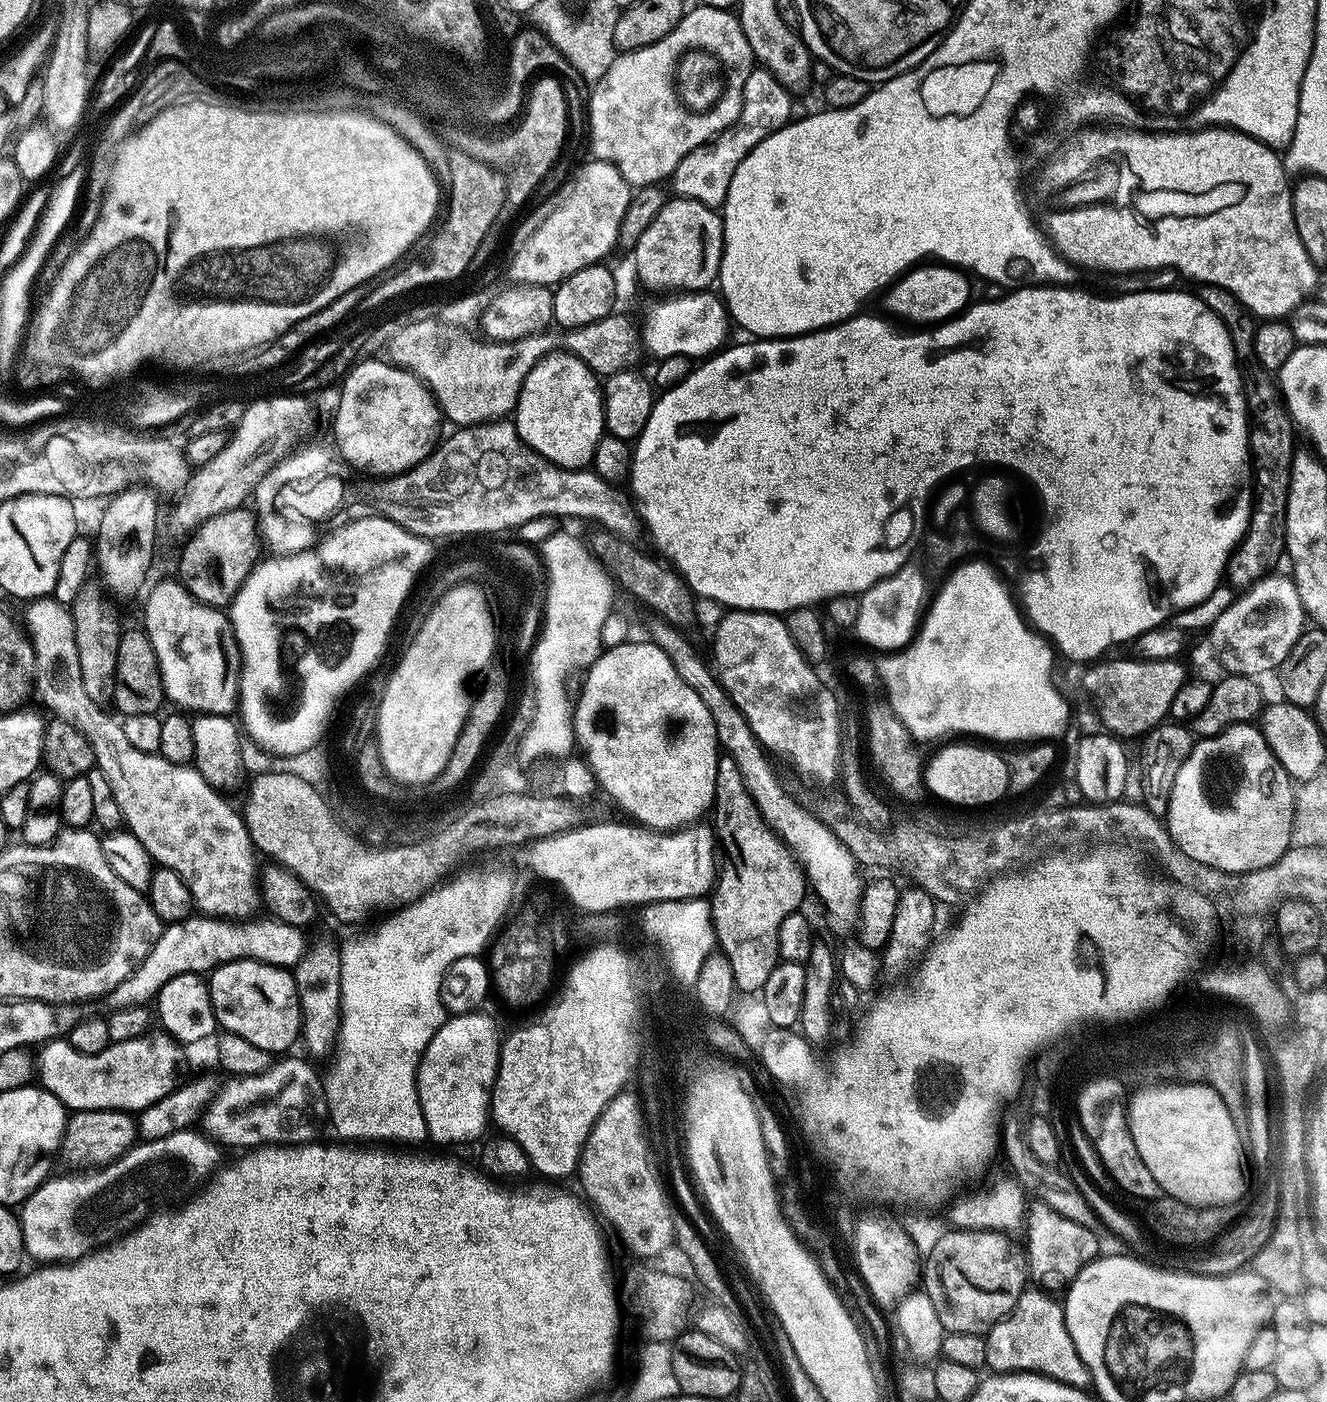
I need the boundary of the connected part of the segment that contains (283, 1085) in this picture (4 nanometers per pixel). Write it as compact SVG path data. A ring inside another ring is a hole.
M280 1058L275 1062L272 1062L268 1068L262 1070L260 1073L254 1073L252 1076L240 1076L233 1075L231 1078L228 1078L224 1084L219 1085L218 1091L214 1099L208 1103L208 1107L204 1109L202 1113L202 1124L204 1122L203 1131L206 1133L207 1139L221 1145L227 1146L229 1144L232 1148L240 1148L236 1150L251 1150L254 1148L259 1148L265 1144L306 1144L317 1139L316 1136L320 1132L320 1127L325 1127L326 1117L328 1114L328 1099L324 1096L324 1082L321 1076L321 1073L318 1071L315 1072L310 1065L307 1064L304 1060L284 1060L288 1058Z

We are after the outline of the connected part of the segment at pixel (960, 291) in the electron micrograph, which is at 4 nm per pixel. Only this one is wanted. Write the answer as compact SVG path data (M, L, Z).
M945 264L926 265L909 269L889 285L883 293L882 302L887 315L894 314L904 320L920 323L917 325L928 326L959 315L969 305L970 278L963 269Z

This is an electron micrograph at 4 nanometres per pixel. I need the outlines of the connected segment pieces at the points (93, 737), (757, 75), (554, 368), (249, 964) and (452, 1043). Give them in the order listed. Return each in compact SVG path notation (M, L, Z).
M50 595L37 596L35 600L27 601L25 608L28 609L25 610L24 616L22 615L22 623L27 631L29 640L32 641L34 658L36 659L36 671L34 673L35 699L37 701L40 699L41 702L52 711L51 715L55 717L55 719L73 724L73 726L75 726L75 728L90 742L90 746L96 751L96 764L106 774L106 778L114 790L114 800L118 802L118 808L122 810L122 816L127 831L135 835L139 842L142 842L142 846L146 848L157 865L174 870L182 879L184 879L186 886L192 895L195 907L201 913L231 920L242 920L249 917L253 913L251 911L255 908L256 902L258 906L258 870L256 872L256 859L258 859L258 856L254 851L252 839L248 836L248 827L244 824L243 815L241 815L237 809L235 812L235 810L223 800L224 796L221 795L219 791L211 788L211 786L203 780L202 774L195 766L175 764L162 755L149 754L142 750L134 750L134 746L130 746L130 741L126 738L123 723L121 723L111 711L108 713L105 705L94 702L94 698L90 698L90 694L86 694L86 690L82 686L82 666L78 662L78 642L76 641L76 635L74 634L74 618L72 617L72 610L69 605L58 602L55 595Z
M763 66L753 67L746 78L746 86L742 90L742 110L738 118L730 127L715 138L703 144L701 148L690 150L682 162L678 162L675 172L670 177L670 185L677 197L685 200L697 200L707 208L719 209L724 203L726 194L730 190L730 178L734 178L734 170L770 134L777 132L793 119L792 100L788 89L783 88Z
M567 350L549 352L536 363L534 370L530 370L530 374L526 374L520 396L516 400L514 423L524 445L535 450L551 464L573 470L587 469L592 463L598 442L606 435L601 381L596 373L590 370L590 366L586 366L586 362L582 362L571 352Z
M231 960L212 969L207 977L210 1002L214 1006L217 1025L225 1033L233 1032L252 1043L255 1047L271 1054L284 1054L292 1043L297 1043L302 1032L300 1003L296 989L296 977L287 968L264 964L260 960Z
M475 1010L447 1017L427 1044L416 1069L416 1093L432 1142L466 1144L485 1135L502 1038L493 1020L480 1013Z

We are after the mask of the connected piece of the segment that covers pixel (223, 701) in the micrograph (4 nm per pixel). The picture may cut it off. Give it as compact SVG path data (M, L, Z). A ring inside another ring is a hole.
M179 579L164 580L152 588L144 604L142 627L158 654L164 695L188 714L235 713L240 695L240 658L231 619L191 595Z

